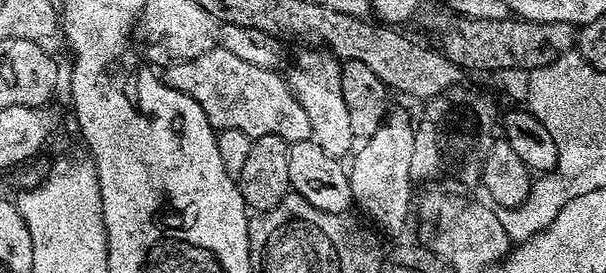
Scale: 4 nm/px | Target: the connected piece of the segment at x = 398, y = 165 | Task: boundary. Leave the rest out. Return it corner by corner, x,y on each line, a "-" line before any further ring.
391,111
376,134
365,139
362,149
359,147
353,158
352,166
349,167
350,185
356,208
360,208
366,215
370,216
388,235
400,238
408,224
408,212
412,210
412,200
410,204
410,186
412,186
412,174
410,163
414,149
415,125
413,119
404,112

